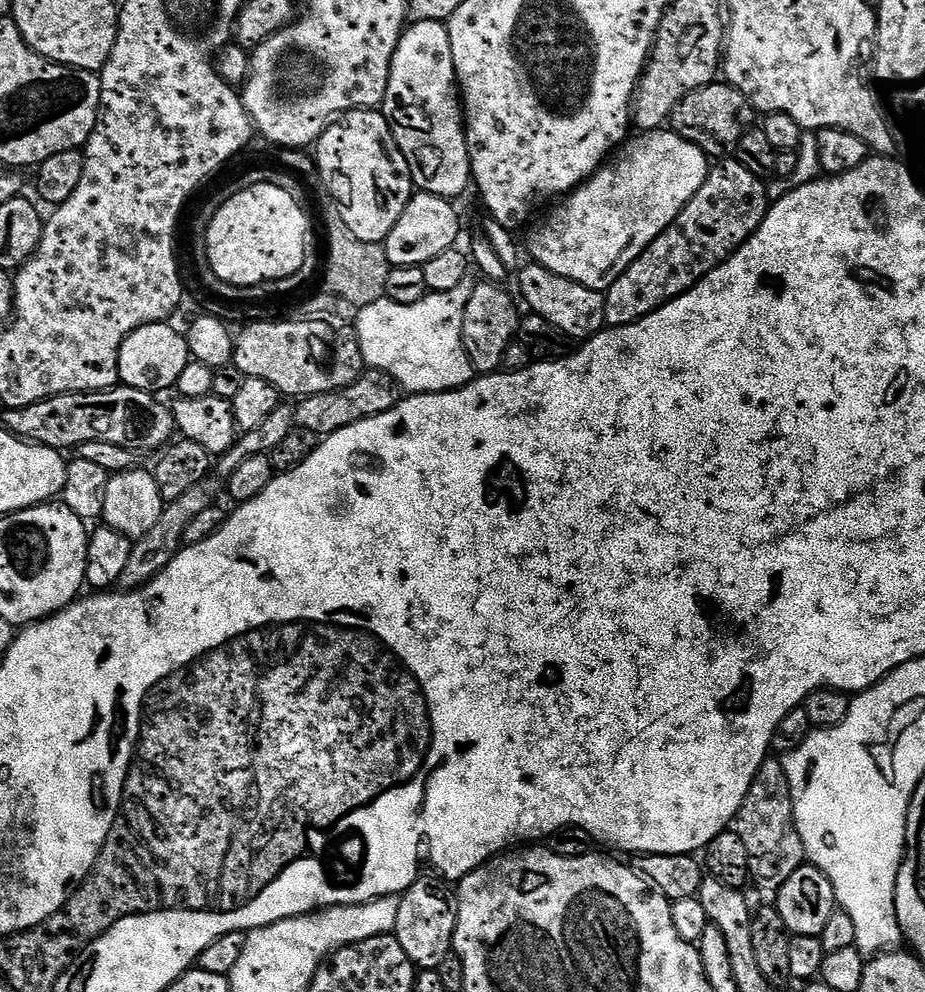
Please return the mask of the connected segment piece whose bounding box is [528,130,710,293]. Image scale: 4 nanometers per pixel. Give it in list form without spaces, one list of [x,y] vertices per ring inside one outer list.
[[[671,130],[641,131],[615,149],[614,155],[596,169],[583,184],[567,193],[541,228],[528,236],[528,252],[535,263],[562,278],[570,278],[595,292],[607,293],[608,287],[644,253],[678,218],[678,214],[702,190],[710,171],[710,157],[694,142]]]

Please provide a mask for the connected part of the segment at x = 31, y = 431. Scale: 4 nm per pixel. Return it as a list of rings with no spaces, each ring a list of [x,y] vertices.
[[[123,386],[105,388],[102,392],[67,392],[65,396],[51,396],[49,400],[43,400],[25,408],[7,409],[3,413],[5,416],[2,424],[15,436],[57,450],[65,450],[64,448],[76,450],[86,442],[106,442],[107,444],[117,444],[123,448],[131,448],[137,454],[152,451],[155,453],[157,450],[163,449],[173,439],[176,432],[176,423],[172,417],[171,407],[167,403],[163,404],[160,400],[163,399],[159,395]]]

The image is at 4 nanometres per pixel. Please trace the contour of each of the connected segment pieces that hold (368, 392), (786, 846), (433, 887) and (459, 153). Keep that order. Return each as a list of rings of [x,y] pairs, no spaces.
[[[375,370],[365,371],[360,379],[350,386],[339,388],[326,394],[314,394],[303,397],[296,408],[295,427],[305,428],[315,432],[317,436],[323,438],[331,436],[333,432],[342,430],[346,426],[354,426],[366,418],[374,418],[378,414],[386,414],[402,399],[402,389],[390,374]]]
[[[769,758],[762,762],[736,816],[734,831],[746,845],[746,854],[750,854],[751,879],[757,880],[762,887],[779,890],[794,870],[805,867],[804,843],[796,829],[790,782],[779,759]]]
[[[424,874],[400,896],[394,935],[417,969],[436,969],[442,958],[453,955],[452,939],[456,933],[457,922],[458,906],[453,885],[447,879],[431,880]]]
[[[418,20],[405,27],[392,60],[392,77],[382,105],[384,117],[410,166],[412,183],[419,191],[435,196],[457,198],[472,180],[472,163],[468,157],[468,137],[462,107],[462,93],[456,79],[454,54],[450,48],[447,23],[439,20]]]

